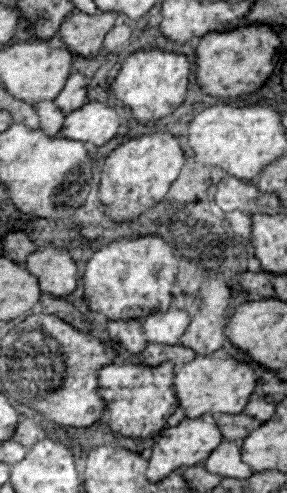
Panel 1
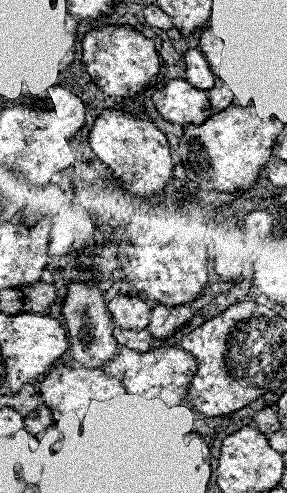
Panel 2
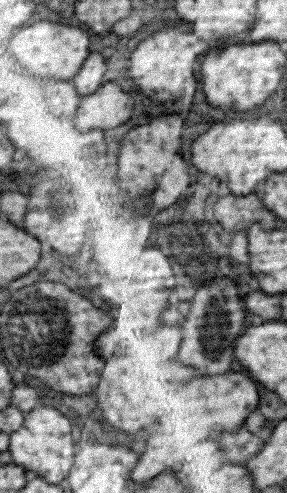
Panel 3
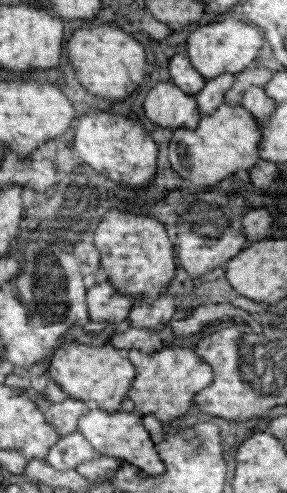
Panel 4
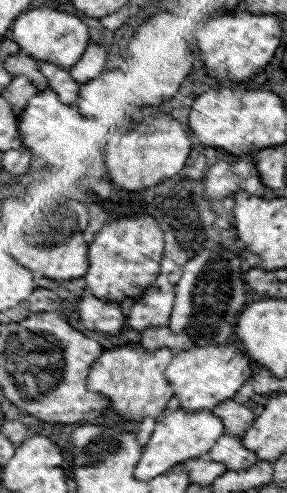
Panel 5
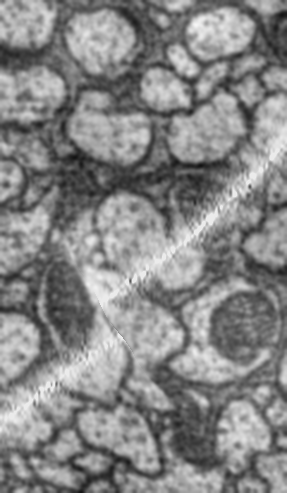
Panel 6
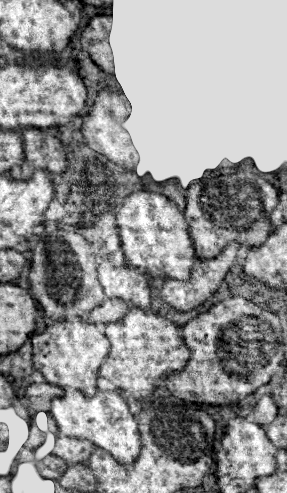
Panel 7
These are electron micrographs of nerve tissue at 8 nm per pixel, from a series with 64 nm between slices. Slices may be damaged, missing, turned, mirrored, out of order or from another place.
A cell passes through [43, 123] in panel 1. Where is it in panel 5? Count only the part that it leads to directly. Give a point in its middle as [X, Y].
[59, 79]

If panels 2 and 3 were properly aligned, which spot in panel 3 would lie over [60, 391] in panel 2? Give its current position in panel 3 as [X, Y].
[238, 402]

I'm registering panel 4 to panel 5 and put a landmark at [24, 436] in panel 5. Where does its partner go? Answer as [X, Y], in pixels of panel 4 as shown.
[275, 429]

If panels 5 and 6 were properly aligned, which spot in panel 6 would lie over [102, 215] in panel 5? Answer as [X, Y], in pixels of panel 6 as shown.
[156, 197]

